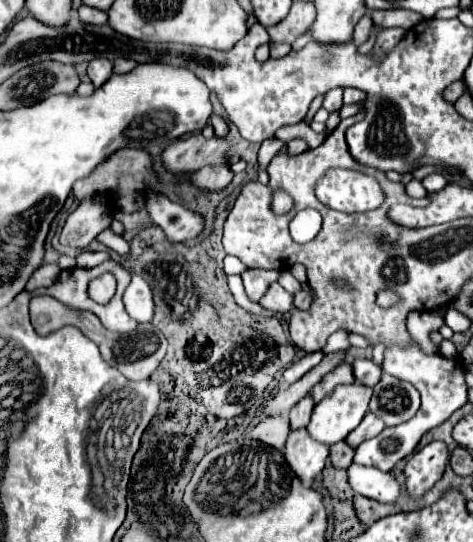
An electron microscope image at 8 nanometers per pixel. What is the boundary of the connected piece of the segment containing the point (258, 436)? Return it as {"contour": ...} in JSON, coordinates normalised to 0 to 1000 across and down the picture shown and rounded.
{"contour":[[[575,768],[575,771],[558,771],[550,775],[545,786],[537,786],[537,793],[529,797],[533,812],[545,812],[562,823],[575,823],[584,830],[596,834],[600,815],[613,801],[613,782],[605,768]]]}

